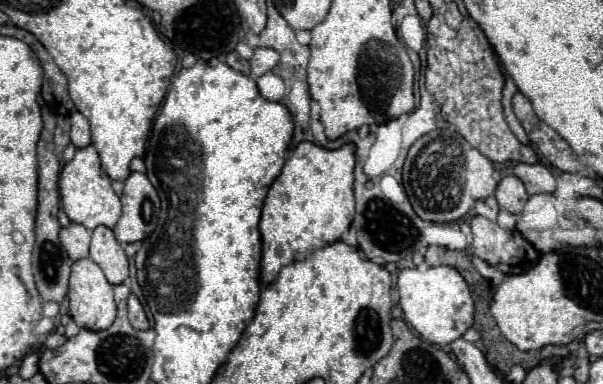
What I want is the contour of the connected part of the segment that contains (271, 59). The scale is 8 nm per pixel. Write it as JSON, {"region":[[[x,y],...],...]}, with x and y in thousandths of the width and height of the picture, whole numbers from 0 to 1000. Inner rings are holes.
{"region":[[[425,128],[421,148],[415,154],[418,169],[418,190],[421,195],[438,195],[441,185],[448,185],[458,164],[461,164],[461,133],[454,128]]]}

